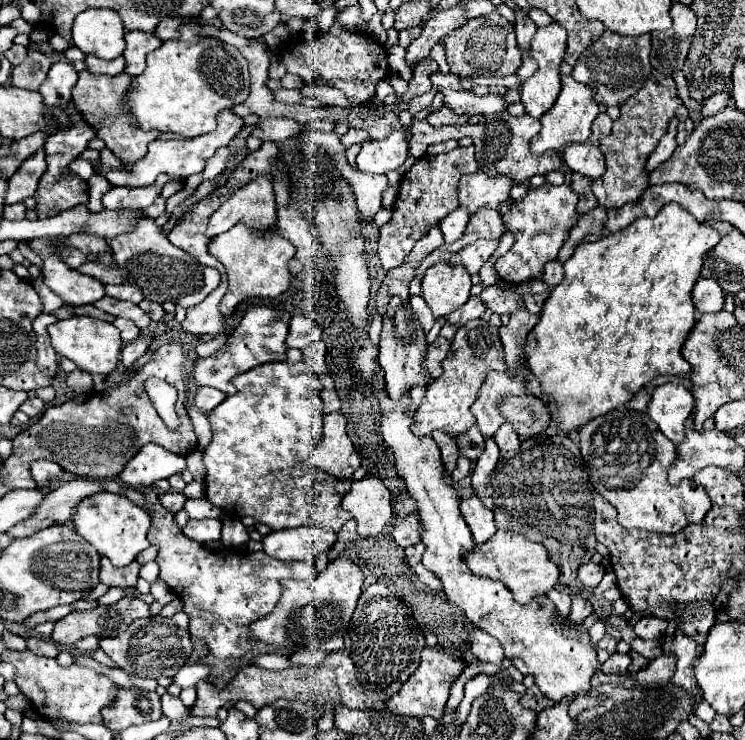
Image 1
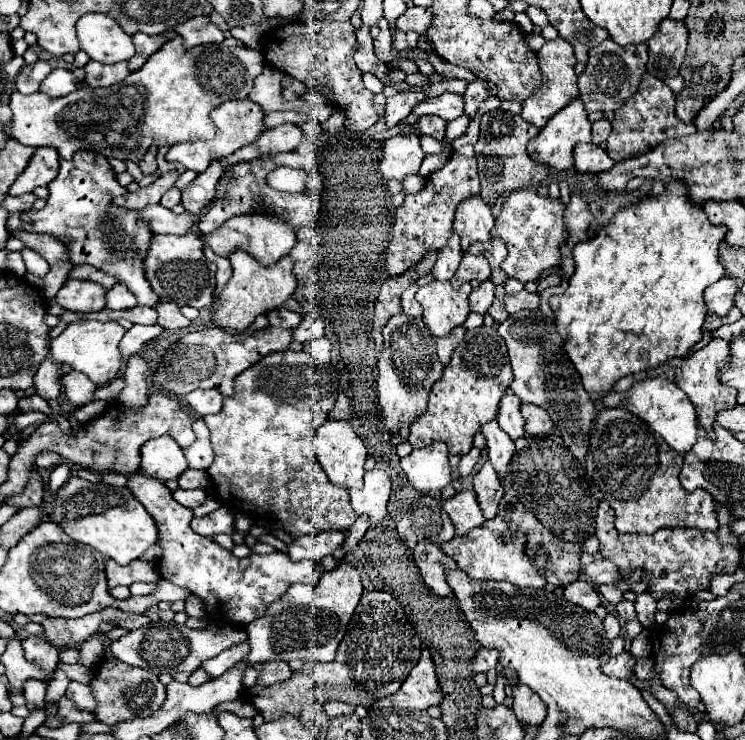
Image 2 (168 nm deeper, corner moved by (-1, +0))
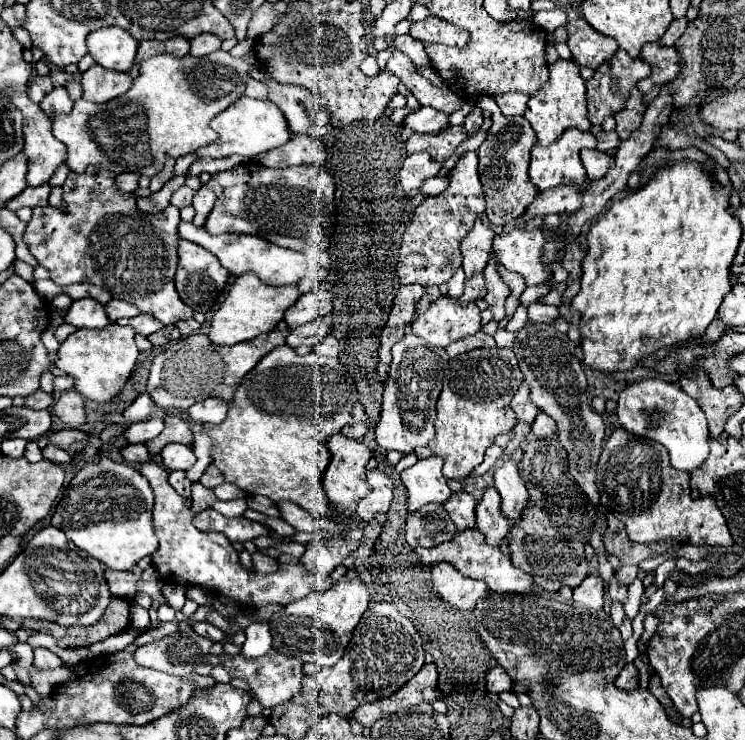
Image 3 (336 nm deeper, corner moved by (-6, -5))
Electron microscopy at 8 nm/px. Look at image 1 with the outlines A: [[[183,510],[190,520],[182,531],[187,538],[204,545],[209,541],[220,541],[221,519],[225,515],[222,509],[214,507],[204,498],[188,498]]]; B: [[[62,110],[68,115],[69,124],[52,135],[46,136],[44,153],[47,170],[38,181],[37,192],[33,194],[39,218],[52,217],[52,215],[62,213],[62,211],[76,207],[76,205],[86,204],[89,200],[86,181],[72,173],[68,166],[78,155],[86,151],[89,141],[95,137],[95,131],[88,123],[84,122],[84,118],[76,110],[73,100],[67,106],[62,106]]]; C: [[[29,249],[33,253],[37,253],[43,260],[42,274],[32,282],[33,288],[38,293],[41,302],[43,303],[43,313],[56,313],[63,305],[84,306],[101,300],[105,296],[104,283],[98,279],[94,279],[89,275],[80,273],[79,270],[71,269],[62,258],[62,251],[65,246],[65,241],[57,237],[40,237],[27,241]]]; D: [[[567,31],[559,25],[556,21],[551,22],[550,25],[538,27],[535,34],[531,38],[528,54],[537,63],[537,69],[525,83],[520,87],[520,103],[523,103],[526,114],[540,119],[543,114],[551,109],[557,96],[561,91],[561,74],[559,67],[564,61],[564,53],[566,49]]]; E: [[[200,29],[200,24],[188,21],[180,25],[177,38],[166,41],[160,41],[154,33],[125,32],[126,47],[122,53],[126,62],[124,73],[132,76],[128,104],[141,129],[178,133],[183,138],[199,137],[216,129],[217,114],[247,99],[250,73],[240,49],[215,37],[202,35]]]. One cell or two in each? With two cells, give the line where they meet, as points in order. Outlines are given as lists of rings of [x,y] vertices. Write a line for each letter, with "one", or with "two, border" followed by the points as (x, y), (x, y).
A: two, border (220, 519), (218, 517), (208, 517), (190, 520)
B: one
C: two, border (42, 274), (42, 281), (65, 303)
D: one
E: two, border (162, 41), (157, 48), (145, 57), (144, 69), (132, 77)

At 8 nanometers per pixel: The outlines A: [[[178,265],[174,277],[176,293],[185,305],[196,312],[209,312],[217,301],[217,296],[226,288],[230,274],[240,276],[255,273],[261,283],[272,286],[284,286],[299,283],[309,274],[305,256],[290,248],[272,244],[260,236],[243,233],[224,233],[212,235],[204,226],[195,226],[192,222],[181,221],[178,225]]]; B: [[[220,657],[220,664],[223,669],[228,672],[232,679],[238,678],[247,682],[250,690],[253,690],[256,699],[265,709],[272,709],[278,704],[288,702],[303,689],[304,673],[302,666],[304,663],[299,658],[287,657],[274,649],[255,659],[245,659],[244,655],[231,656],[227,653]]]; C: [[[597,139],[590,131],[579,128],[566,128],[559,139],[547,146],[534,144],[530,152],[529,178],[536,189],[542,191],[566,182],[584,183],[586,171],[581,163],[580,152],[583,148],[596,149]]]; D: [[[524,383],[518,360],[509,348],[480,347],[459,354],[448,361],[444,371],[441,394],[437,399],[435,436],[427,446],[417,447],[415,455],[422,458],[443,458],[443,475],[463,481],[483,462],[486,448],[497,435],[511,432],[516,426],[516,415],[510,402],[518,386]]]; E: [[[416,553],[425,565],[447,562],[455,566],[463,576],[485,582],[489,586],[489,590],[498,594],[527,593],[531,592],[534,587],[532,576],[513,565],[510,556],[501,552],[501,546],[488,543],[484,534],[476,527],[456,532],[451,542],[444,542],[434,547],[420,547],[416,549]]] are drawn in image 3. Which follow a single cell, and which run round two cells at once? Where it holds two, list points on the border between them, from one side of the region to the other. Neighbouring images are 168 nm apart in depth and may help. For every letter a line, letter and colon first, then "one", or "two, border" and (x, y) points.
A: two, border (181, 240), (198, 243), (213, 254), (230, 273)
B: one
C: one
D: one
E: one

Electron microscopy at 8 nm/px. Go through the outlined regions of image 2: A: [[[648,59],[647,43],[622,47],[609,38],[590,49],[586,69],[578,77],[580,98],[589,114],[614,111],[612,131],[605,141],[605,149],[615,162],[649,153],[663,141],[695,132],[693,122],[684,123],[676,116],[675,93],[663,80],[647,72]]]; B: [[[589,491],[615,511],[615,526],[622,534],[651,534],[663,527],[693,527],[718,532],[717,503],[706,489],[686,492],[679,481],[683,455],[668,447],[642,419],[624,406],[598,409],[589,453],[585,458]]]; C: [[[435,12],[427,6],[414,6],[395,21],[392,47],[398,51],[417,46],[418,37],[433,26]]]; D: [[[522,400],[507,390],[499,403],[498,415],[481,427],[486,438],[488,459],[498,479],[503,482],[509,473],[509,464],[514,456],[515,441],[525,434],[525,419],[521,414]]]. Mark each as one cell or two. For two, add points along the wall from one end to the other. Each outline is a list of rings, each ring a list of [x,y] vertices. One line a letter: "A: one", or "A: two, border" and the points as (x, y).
A: two, border (646, 72), (641, 75), (637, 88), (633, 93), (614, 111)
B: one
C: two, border (394, 27), (396, 26), (402, 31), (413, 31), (419, 35)
D: two, border (495, 419), (497, 424), (514, 442)

